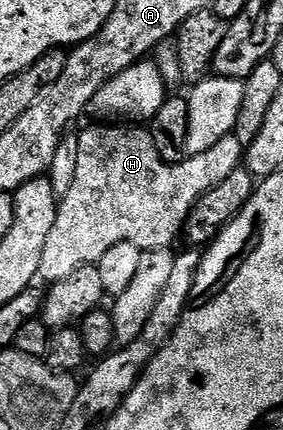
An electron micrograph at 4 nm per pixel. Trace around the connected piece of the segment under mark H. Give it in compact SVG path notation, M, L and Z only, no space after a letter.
M90 124L90 127L87 128L86 131L81 131L78 134L78 143L80 144L80 157L76 160L76 180L72 180L72 188L68 188L68 192L64 195L61 195L60 201L58 203L58 215L56 216L56 224L52 224L52 232L48 235L48 241L44 244L44 252L40 256L40 268L38 269L38 278L41 281L46 281L46 284L53 284L55 282L59 282L60 280L64 280L64 276L72 276L72 272L80 266L92 266L95 265L99 260L100 256L104 256L104 252L108 252L108 248L116 248L116 244L124 244L127 242L128 244L134 244L136 248L140 248L141 250L168 250L171 249L175 244L174 241L179 241L180 235L182 234L182 225L186 223L186 217L189 216L190 210L193 206L195 206L198 201L201 200L202 197L206 193L209 192L212 188L216 188L220 185L222 181L225 180L227 176L232 172L236 172L243 165L244 162L244 147L242 144L241 137L231 136L229 138L225 138L224 140L220 140L220 144L214 145L213 148L208 148L208 152L200 152L199 154L191 154L185 160L180 162L166 162L160 156L160 152L156 148L156 144L154 143L153 133L145 125L142 124Z

